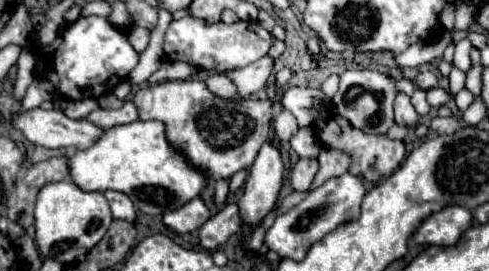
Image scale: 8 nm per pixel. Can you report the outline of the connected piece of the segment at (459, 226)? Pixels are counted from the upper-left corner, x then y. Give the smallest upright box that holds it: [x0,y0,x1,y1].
[413,206,473,246]

